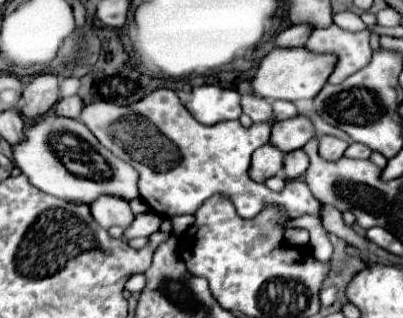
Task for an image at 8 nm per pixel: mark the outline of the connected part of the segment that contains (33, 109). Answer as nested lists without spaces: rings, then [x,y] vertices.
[[[38,75],[34,77],[24,93],[22,93],[22,101],[20,101],[20,113],[24,117],[36,119],[42,117],[54,103],[58,101],[58,81],[56,75]]]

